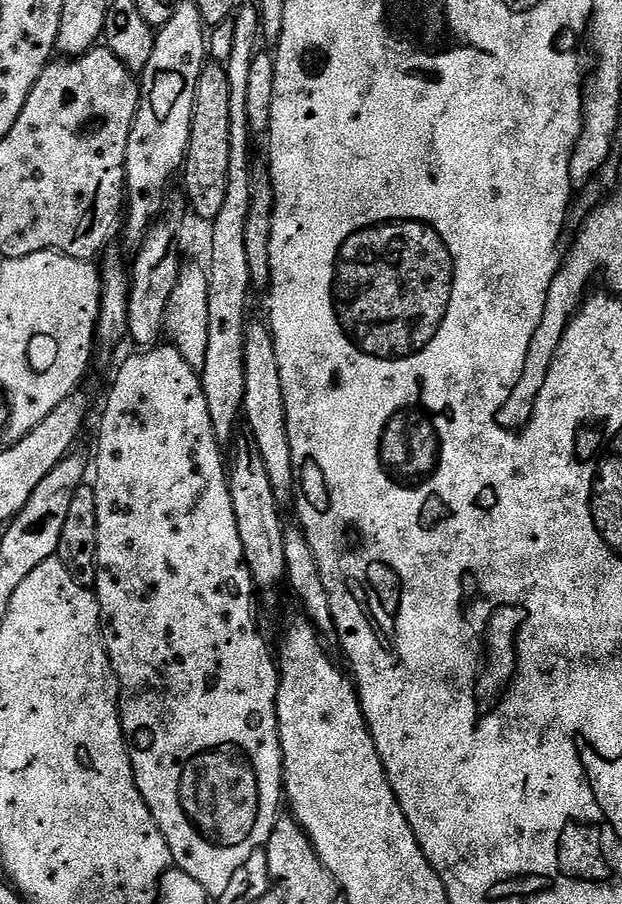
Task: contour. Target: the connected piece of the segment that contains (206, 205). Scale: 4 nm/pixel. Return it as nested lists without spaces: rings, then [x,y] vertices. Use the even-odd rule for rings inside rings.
[[[205,63],[202,74],[198,78],[198,90],[194,90],[194,114],[188,153],[184,155],[182,180],[184,176],[184,192],[190,212],[204,222],[218,218],[222,205],[226,203],[226,182],[230,178],[230,78],[227,67],[223,63]]]

